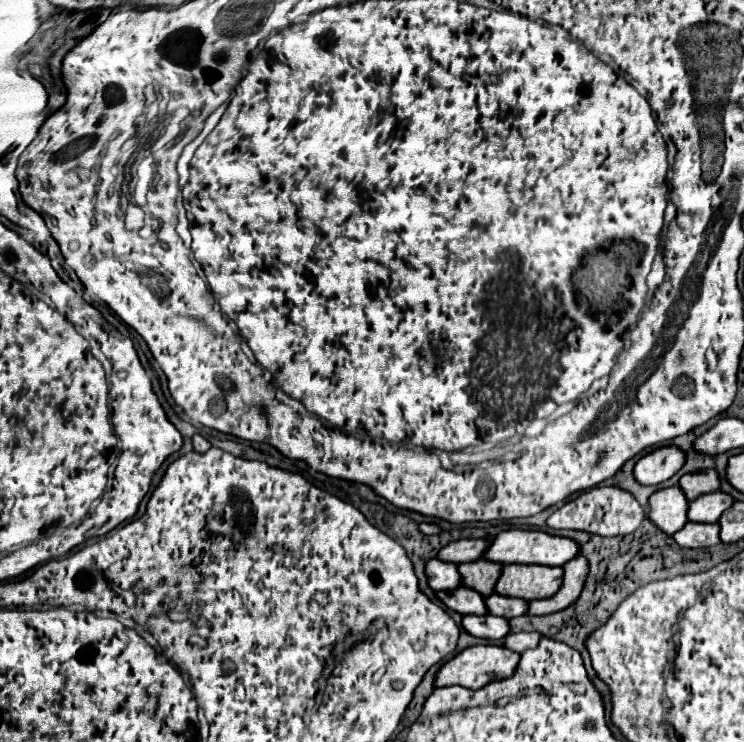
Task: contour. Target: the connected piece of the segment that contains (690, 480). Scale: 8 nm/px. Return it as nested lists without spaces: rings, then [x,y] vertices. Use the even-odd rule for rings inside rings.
[[[716,470],[690,472],[690,474],[684,474],[680,478],[680,484],[678,486],[684,490],[684,494],[686,494],[688,500],[696,500],[702,494],[720,490],[720,476],[718,476]]]

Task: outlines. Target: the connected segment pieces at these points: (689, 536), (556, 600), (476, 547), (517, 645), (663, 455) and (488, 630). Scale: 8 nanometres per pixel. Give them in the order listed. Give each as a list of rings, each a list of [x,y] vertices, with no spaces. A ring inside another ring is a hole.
[[[688,522],[674,534],[674,540],[686,548],[708,548],[720,544],[720,524],[692,524]]]
[[[586,556],[572,558],[568,564],[564,564],[564,584],[560,592],[546,600],[532,600],[528,604],[528,614],[552,614],[574,604],[584,588],[588,572],[590,572],[590,564]]]
[[[466,538],[466,540],[456,540],[456,542],[450,542],[448,546],[444,546],[436,558],[444,560],[444,562],[456,562],[456,564],[462,564],[462,562],[474,562],[474,560],[480,560],[488,548],[490,540],[486,538]]]
[[[520,632],[520,634],[508,634],[504,640],[504,646],[514,652],[524,652],[528,648],[536,648],[540,636],[538,632]]]
[[[660,446],[642,456],[634,466],[634,476],[640,484],[658,486],[672,478],[686,462],[684,452],[678,446]]]
[[[468,614],[468,616],[464,616],[462,626],[472,636],[484,638],[484,640],[502,640],[510,632],[508,620],[498,618],[498,616],[492,616],[492,614],[484,614],[484,616]]]

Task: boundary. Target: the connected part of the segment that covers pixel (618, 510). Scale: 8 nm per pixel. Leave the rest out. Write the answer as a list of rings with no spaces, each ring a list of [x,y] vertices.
[[[594,486],[582,492],[578,498],[560,506],[548,518],[546,524],[554,530],[570,528],[570,530],[584,530],[600,536],[624,536],[634,532],[642,524],[642,518],[644,518],[644,508],[630,492],[624,492],[622,488],[616,488],[616,486]]]

